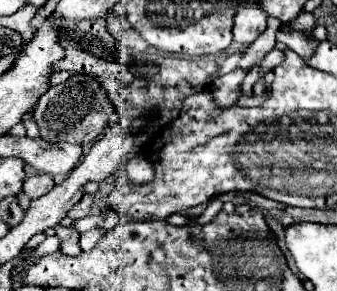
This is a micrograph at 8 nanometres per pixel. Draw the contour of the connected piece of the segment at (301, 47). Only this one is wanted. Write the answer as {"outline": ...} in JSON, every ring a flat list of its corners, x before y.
{"outline":[[281,27,276,34,276,40,287,45,296,52,304,61,309,60,320,44,318,40,310,40,301,32,284,32]]}

